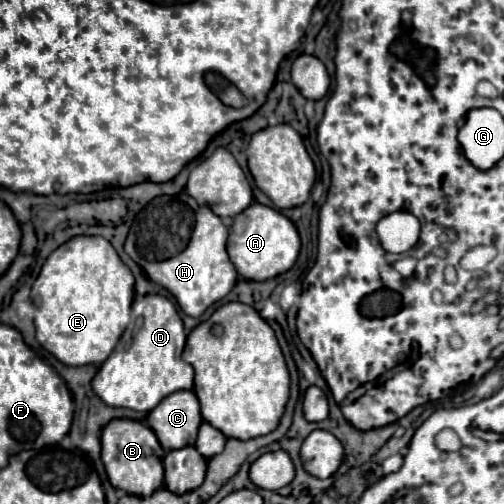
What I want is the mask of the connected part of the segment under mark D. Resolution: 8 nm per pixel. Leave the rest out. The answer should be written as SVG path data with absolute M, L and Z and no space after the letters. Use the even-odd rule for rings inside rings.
M163 295L137 297L131 305L131 323L127 325L113 353L107 357L105 363L101 363L97 375L91 381L91 387L95 395L109 407L127 407L133 411L149 413L153 407L157 407L157 403L161 403L161 399L165 399L165 395L181 389L193 389L193 367L181 359L183 347L185 329L175 305Z

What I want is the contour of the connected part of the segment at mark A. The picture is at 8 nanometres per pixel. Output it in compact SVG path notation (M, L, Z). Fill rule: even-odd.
M251 203L245 211L233 217L233 225L229 227L227 253L237 269L237 273L251 281L267 281L285 271L289 271L299 255L299 235L295 225L277 209Z

